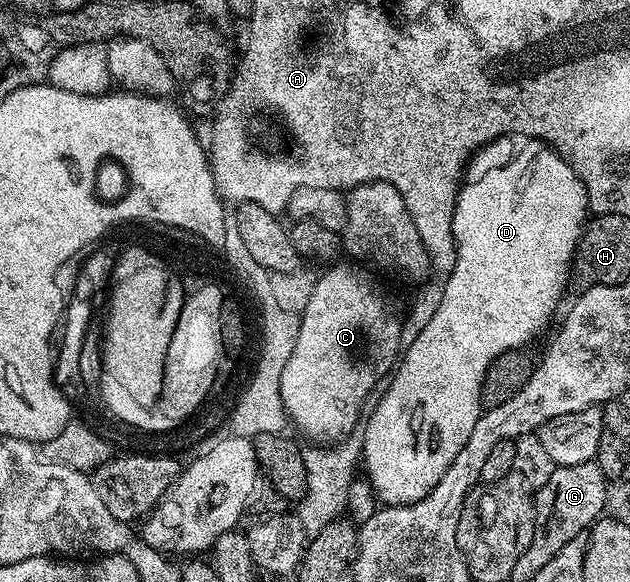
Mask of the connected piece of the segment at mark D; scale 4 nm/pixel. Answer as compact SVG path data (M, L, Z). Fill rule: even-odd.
M543 141L528 145L508 169L488 173L468 193L456 194L451 238L456 262L448 281L443 282L442 303L438 303L438 311L434 311L434 319L426 323L422 335L407 342L402 360L387 382L388 390L381 395L372 414L370 409L362 429L362 469L368 472L368 481L380 503L418 503L446 475L446 467L466 447L466 439L470 439L470 431L474 431L474 423L480 418L482 383L490 363L503 353L523 350L524 344L538 336L555 315L568 281L570 285L572 257L589 213L582 179Z

